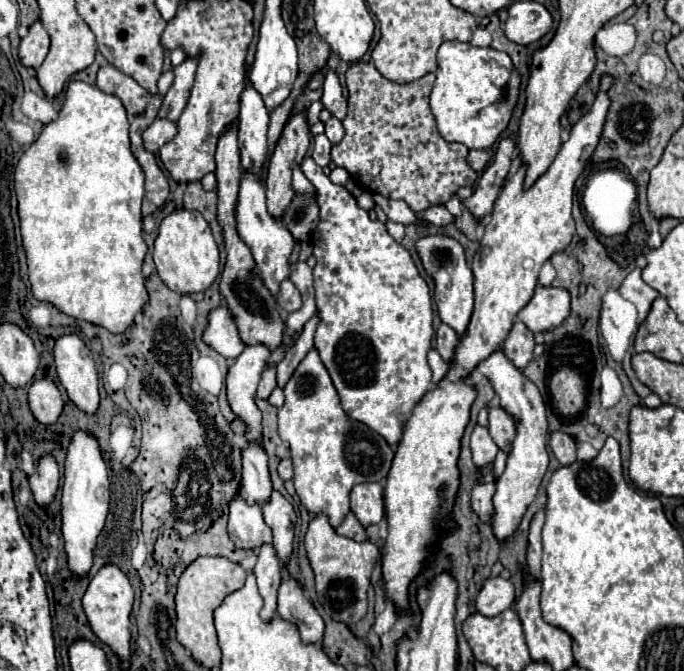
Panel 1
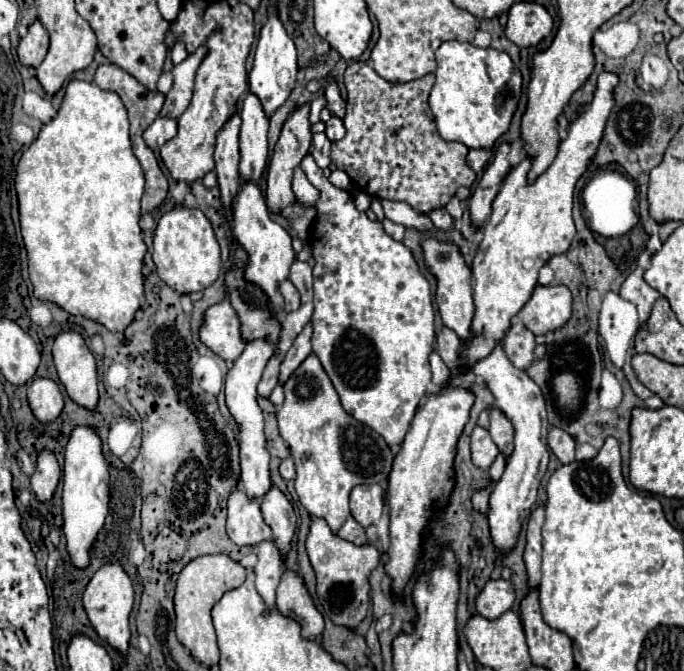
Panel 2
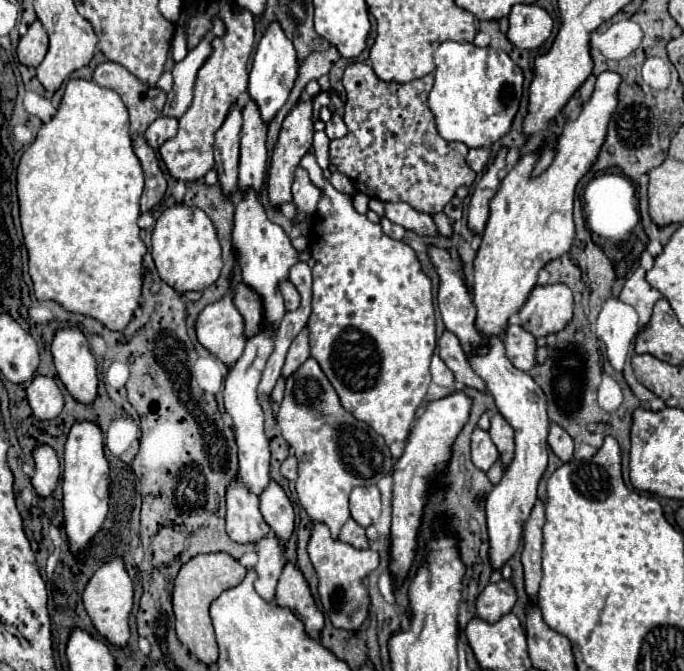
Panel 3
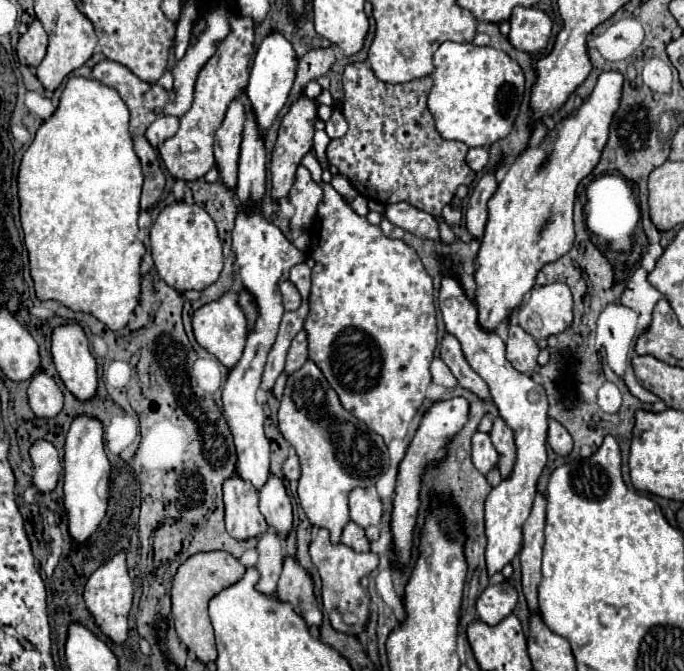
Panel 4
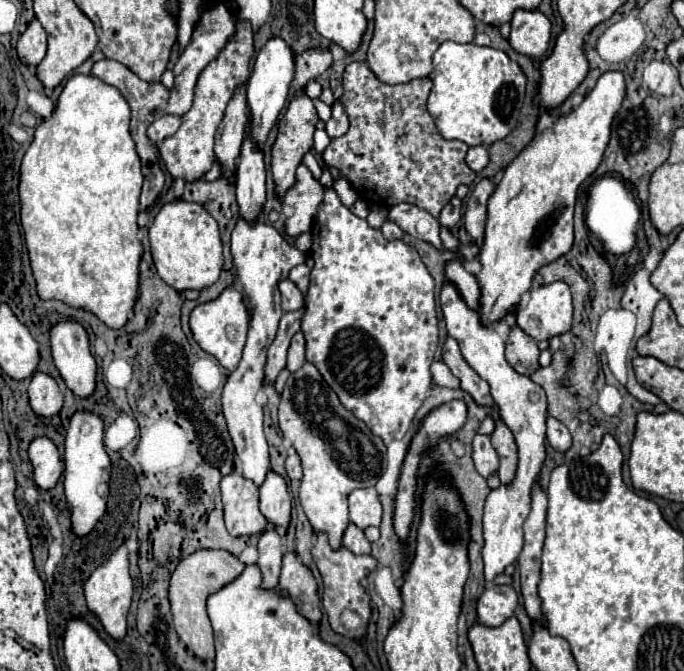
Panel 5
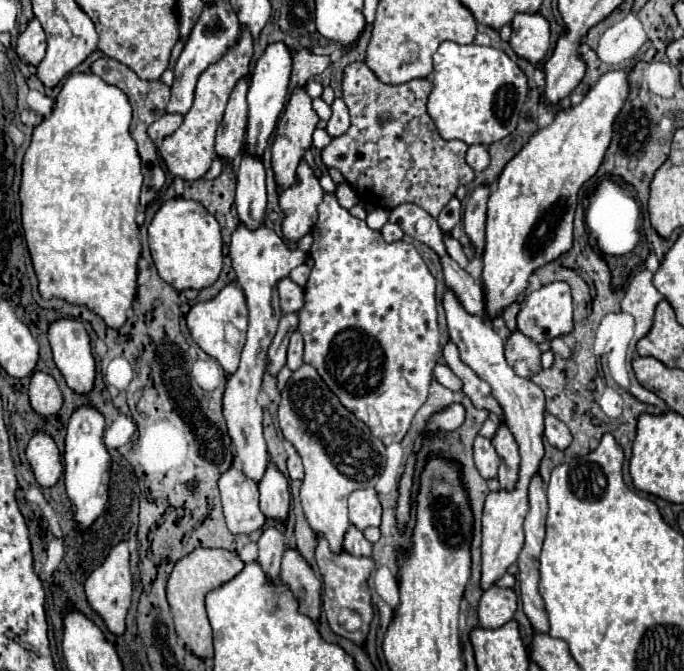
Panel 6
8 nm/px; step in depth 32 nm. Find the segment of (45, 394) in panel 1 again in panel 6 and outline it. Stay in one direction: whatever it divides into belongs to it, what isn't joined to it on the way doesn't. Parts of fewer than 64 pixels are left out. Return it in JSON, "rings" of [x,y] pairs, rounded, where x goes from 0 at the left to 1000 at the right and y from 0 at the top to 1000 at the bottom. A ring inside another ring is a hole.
{"rings":[[[56,551],[47,557],[44,602],[61,620],[82,617],[91,608],[91,584],[73,557],[64,557]]]}

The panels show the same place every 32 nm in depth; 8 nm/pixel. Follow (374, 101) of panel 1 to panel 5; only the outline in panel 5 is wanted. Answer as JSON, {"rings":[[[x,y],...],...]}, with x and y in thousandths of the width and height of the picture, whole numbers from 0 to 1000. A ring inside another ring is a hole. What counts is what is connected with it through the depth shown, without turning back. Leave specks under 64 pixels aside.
{"rings":[[[515,92],[503,104],[500,128],[503,128],[500,152],[503,152],[509,176],[512,176],[512,194],[503,203],[488,206],[480,215],[480,221],[471,227],[474,244],[494,250],[497,259],[523,286],[526,298],[532,298],[535,304],[570,310],[585,301],[596,301],[596,304],[608,304],[611,310],[617,310],[617,313],[629,316],[635,325],[640,325],[643,313],[667,289],[667,280],[673,274],[690,274],[696,259],[678,241],[684,218],[673,209],[649,209],[640,200],[635,179],[623,164],[623,149],[632,134],[632,119],[608,116],[596,125],[567,128],[547,113],[547,107],[538,101],[535,92]]]}

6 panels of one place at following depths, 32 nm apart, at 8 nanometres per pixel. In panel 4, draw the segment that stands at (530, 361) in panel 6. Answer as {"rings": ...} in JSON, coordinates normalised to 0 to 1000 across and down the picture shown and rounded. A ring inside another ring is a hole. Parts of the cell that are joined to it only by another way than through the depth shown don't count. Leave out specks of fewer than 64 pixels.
{"rings":[[[754,480],[746,483],[740,507],[740,534],[763,557],[778,557],[787,548],[787,513]]]}

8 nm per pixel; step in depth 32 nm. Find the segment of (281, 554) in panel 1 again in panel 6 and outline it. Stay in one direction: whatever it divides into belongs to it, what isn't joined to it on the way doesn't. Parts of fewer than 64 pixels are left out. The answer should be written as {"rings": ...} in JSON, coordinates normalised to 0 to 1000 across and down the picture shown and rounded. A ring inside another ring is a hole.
{"rings":[[[392,689],[392,697],[377,718],[380,730],[380,760],[386,769],[406,775],[409,781],[421,772],[421,751],[424,751],[424,730],[418,709],[404,697],[401,689]]]}

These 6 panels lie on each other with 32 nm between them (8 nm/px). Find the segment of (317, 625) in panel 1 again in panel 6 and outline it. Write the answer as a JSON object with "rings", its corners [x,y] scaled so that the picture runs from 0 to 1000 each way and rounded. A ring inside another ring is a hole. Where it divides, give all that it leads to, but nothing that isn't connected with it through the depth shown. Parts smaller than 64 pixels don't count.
{"rings":[[[418,817],[415,832],[412,832],[409,864],[415,864],[415,870],[421,870],[421,876],[427,876],[430,888],[439,897],[439,912],[453,918],[456,924],[465,924],[471,870],[433,817]]]}

